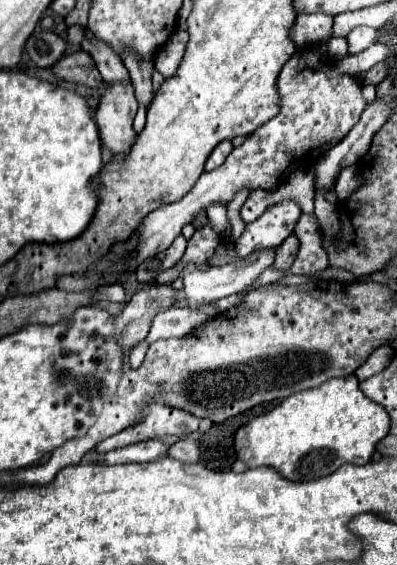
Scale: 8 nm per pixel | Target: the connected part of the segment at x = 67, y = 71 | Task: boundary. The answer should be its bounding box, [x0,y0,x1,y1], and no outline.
[52,50,104,88]

